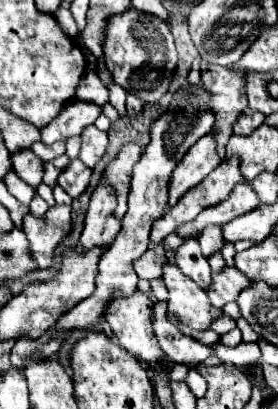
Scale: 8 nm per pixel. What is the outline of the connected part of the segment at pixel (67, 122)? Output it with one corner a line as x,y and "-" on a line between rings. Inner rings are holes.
72,100
62,106
58,116
44,128
40,128
40,136
44,144
54,144
58,140
68,140
72,136
78,136
86,124
94,124
98,114
102,112
100,106

